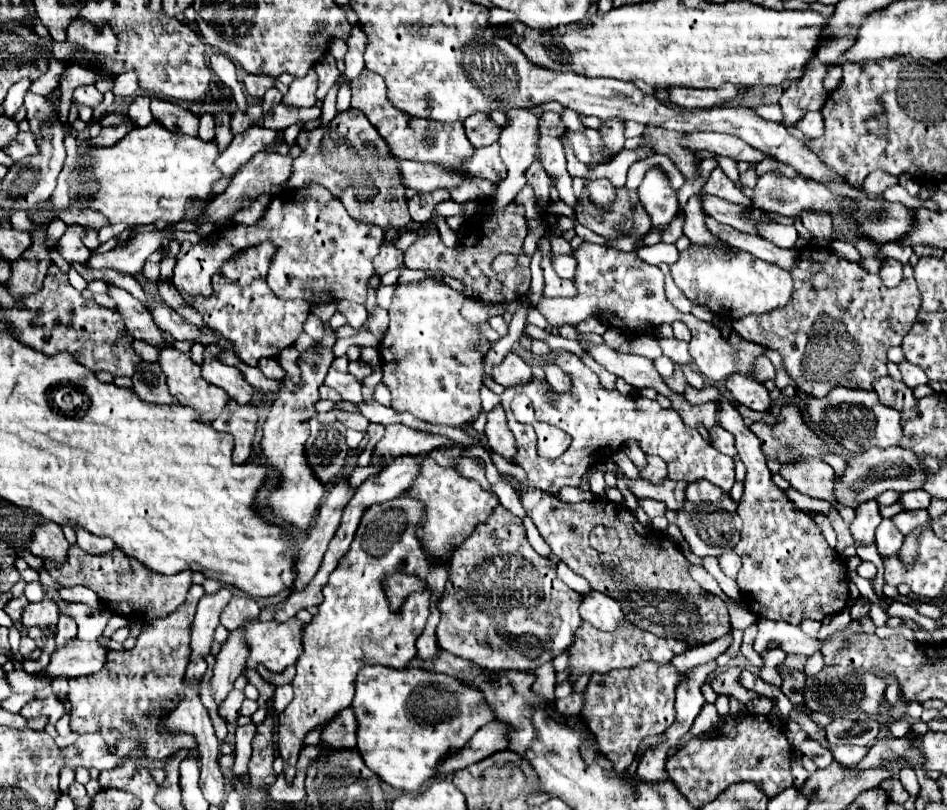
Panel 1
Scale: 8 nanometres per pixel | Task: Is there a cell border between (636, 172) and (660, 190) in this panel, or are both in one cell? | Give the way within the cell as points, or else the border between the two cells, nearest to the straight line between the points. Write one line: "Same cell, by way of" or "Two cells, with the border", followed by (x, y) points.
Two cells, with the border (638, 190), (648, 170), (660, 167), (661, 169), (663, 169), (663, 171)

